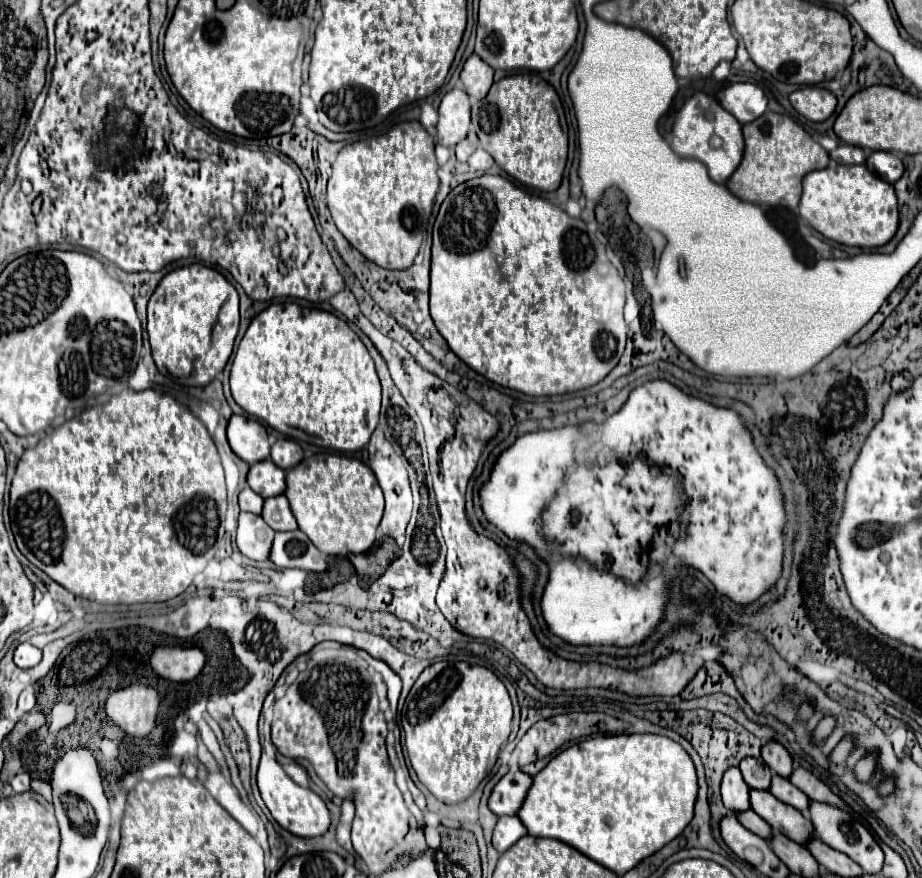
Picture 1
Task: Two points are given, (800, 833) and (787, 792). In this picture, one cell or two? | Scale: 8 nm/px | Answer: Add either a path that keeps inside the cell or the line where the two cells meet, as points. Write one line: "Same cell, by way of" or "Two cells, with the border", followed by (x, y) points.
Two cells, with the border (769, 790), (776, 798), (778, 798), (779, 801), (785, 802), (787, 805), (793, 806), (796, 810), (799, 810), (803, 815), (808, 816)

